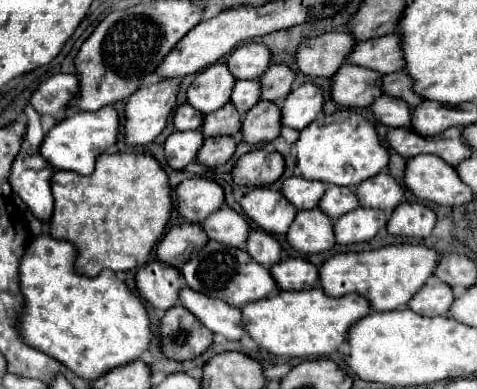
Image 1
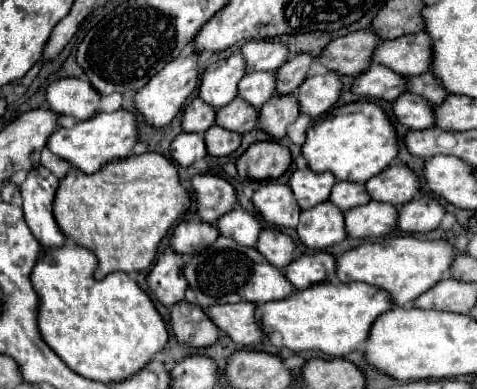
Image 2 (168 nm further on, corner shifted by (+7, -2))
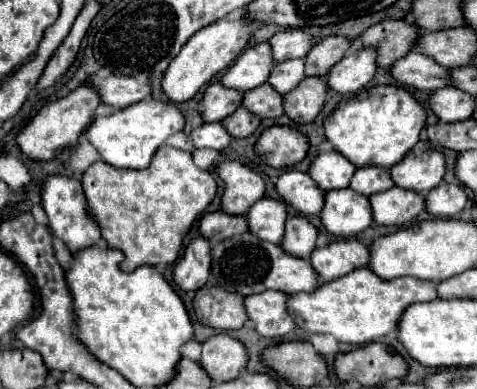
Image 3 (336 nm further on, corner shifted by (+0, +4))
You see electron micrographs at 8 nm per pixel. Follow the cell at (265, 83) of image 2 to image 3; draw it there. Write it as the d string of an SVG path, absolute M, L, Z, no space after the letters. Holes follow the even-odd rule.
M288 60L272 68L272 74L268 76L266 84L280 90L280 94L288 94L302 78L304 78L304 60Z

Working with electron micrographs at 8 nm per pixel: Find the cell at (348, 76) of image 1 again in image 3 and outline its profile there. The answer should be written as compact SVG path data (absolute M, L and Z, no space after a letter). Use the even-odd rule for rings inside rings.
M410 50L404 58L400 58L400 62L394 62L390 74L400 86L408 90L432 92L450 84L448 70L438 66L432 58L418 54L416 50Z

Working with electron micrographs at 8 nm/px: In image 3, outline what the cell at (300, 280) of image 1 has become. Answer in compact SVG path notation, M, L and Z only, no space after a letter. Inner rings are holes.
M336 240L324 248L316 248L310 256L312 268L318 272L322 282L340 278L356 268L366 266L368 246L358 240Z

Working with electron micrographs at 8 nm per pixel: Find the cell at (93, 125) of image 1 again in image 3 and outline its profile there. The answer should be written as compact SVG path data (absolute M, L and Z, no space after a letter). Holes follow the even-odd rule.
M146 98L110 116L96 118L92 124L88 124L84 136L98 150L98 154L106 164L114 168L144 168L150 164L156 148L162 146L162 142L168 136L180 132L182 128L184 128L184 116L174 104Z

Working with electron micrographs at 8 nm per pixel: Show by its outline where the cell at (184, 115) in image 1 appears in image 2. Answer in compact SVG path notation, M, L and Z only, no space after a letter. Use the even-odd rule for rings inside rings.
M195 98L187 108L185 108L185 114L183 114L183 130L185 132L195 132L195 134L203 134L207 132L213 124L215 124L215 116L217 116L217 110L203 102L201 98Z

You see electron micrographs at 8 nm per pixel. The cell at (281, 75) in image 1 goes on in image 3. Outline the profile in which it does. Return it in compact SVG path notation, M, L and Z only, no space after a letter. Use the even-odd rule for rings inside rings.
M328 36L312 46L312 50L304 58L304 74L306 76L324 76L350 48L350 40L342 36Z

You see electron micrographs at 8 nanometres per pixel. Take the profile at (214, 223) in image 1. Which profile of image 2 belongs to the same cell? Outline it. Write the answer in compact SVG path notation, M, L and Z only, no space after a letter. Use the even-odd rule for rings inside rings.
M241 206L233 208L233 212L227 212L217 220L217 228L221 236L229 236L237 240L241 246L255 246L257 238L261 234L261 222L255 214L243 210Z

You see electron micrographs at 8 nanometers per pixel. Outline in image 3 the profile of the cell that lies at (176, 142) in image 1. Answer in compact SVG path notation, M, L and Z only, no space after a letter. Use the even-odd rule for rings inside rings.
M220 122L212 124L202 124L190 132L190 138L194 142L194 148L212 148L212 150L222 150L230 144L230 134L222 128Z

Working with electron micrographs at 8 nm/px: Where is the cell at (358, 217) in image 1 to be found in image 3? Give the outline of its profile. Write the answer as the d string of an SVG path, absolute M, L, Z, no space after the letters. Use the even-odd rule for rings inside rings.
M396 186L380 194L372 194L368 200L372 208L372 220L378 226L402 226L424 210L424 198L418 192Z

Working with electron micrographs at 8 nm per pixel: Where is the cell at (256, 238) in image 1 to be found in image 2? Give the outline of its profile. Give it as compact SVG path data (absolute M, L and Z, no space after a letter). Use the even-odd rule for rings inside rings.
M267 228L261 232L259 242L257 242L257 250L277 268L285 268L293 256L295 256L295 242L289 234L275 230L275 228Z

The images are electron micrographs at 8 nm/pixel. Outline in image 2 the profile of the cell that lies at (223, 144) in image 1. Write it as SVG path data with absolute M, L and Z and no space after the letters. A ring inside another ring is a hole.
M215 124L205 132L205 144L211 156L227 156L241 146L241 134L225 130Z

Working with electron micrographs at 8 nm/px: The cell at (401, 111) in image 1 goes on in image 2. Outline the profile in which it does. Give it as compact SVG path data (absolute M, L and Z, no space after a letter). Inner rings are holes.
M405 92L401 94L395 104L393 110L399 118L401 124L413 128L413 130L423 130L423 128L433 128L435 126L435 108L431 106L431 102L419 94L411 94Z

